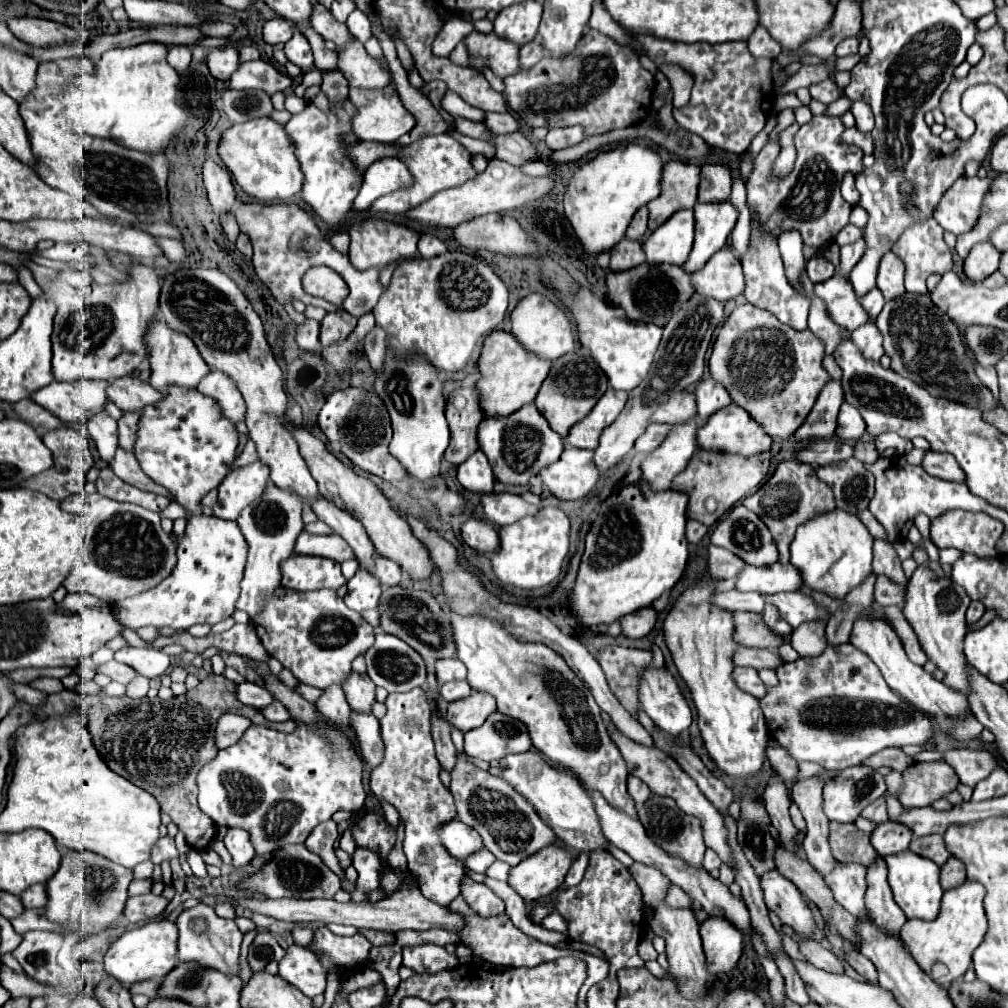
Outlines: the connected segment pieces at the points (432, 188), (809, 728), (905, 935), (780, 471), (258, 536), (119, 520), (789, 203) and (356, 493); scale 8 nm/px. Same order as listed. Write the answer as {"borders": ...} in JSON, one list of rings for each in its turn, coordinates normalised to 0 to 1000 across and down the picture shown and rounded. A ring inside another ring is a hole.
{"borders":[[[[434,133],[434,135],[424,135],[424,137],[414,139],[412,143],[400,149],[396,159],[402,161],[404,167],[408,169],[408,173],[412,175],[412,183],[408,187],[398,187],[390,192],[384,192],[372,198],[372,202],[365,208],[366,211],[401,212],[432,194],[436,188],[443,188],[445,183],[459,183],[465,177],[473,175],[473,171],[467,165],[467,153],[451,137],[443,133]]],[[[842,637],[822,641],[809,653],[791,653],[789,657],[781,657],[771,665],[771,671],[773,679],[769,683],[763,683],[763,688],[755,694],[755,702],[761,712],[763,726],[775,740],[785,746],[791,756],[803,754],[814,758],[818,764],[832,766],[836,762],[854,758],[858,752],[880,740],[914,740],[924,734],[934,722],[934,716],[930,716],[930,712],[916,708],[896,692],[892,692],[874,673],[874,667],[862,655],[862,651],[854,649],[854,645],[846,643]]],[[[959,873],[955,879],[936,887],[934,905],[930,913],[900,913],[894,921],[894,933],[904,944],[904,948],[926,970],[926,974],[930,974],[936,980],[939,980],[945,972],[953,970],[959,964],[965,942],[975,935],[975,929],[979,925],[975,891],[977,881],[971,875]],[[932,956],[936,962],[932,962]]],[[[777,456],[771,460],[767,472],[747,492],[741,492],[737,496],[737,502],[747,506],[761,520],[761,524],[765,526],[765,530],[771,538],[773,550],[775,550],[773,558],[781,558],[783,556],[783,540],[787,536],[789,524],[795,522],[797,518],[805,516],[811,510],[826,506],[828,494],[826,494],[824,484],[811,474],[809,464],[805,460],[795,460],[789,456]]],[[[271,478],[265,480],[263,490],[255,494],[255,498],[247,500],[239,512],[235,514],[235,520],[247,540],[247,552],[239,575],[239,591],[233,599],[235,605],[243,605],[247,613],[251,613],[259,601],[271,591],[271,583],[279,579],[279,556],[287,554],[291,550],[291,542],[295,532],[301,528],[301,516],[299,516],[299,492],[293,490],[293,486],[275,484]]],[[[83,485],[63,494],[61,506],[78,510],[84,516],[84,530],[74,552],[74,562],[61,579],[68,587],[86,587],[120,597],[156,581],[156,577],[170,569],[176,558],[176,544],[168,530],[162,528],[156,508],[144,506],[136,500],[114,498],[96,488],[86,490]]],[[[807,115],[805,121],[797,123],[789,133],[791,159],[779,177],[767,175],[769,143],[761,143],[751,159],[749,167],[741,179],[741,202],[751,212],[759,212],[759,224],[769,232],[775,228],[793,228],[797,240],[803,244],[820,244],[828,240],[830,230],[842,222],[844,202],[840,202],[832,190],[838,173],[856,171],[856,153],[848,145],[838,145],[832,141],[836,131],[836,121],[832,117]]],[[[285,419],[285,425],[291,427],[291,433],[295,435],[297,438],[297,446],[299,446],[299,452],[303,454],[305,458],[305,464],[307,468],[311,470],[314,482],[316,482],[316,488],[330,496],[332,502],[348,508],[364,526],[370,542],[372,542],[372,548],[376,552],[382,552],[390,558],[394,558],[398,562],[398,565],[408,573],[408,575],[424,575],[428,573],[428,567],[430,567],[430,556],[426,554],[426,548],[424,544],[410,532],[406,520],[392,508],[390,500],[380,492],[380,488],[366,476],[366,474],[360,474],[356,470],[352,470],[348,464],[344,464],[340,458],[336,458],[324,444],[322,440],[313,435],[311,431],[307,431],[305,427],[295,427],[289,419]]]]}

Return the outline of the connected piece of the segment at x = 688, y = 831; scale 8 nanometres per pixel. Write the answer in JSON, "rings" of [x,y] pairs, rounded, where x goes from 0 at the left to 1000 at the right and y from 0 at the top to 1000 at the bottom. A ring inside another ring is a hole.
{"rings":[[[648,788],[636,802],[634,802],[634,813],[638,817],[638,821],[642,823],[642,827],[648,831],[648,835],[652,839],[656,839],[658,843],[662,843],[668,849],[674,849],[678,853],[682,853],[686,859],[695,859],[697,855],[697,847],[699,847],[699,837],[697,837],[697,823],[695,823],[695,815],[684,808],[680,808],[670,796],[668,792],[660,792],[660,790],[652,790]]]}

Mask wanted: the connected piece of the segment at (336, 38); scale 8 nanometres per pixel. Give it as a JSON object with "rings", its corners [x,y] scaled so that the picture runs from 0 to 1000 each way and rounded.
{"rings":[[[311,4],[311,12],[309,12],[309,26],[322,38],[322,40],[330,40],[334,46],[340,46],[346,40],[346,30],[342,24],[334,22],[328,12],[318,6],[318,4]]]}

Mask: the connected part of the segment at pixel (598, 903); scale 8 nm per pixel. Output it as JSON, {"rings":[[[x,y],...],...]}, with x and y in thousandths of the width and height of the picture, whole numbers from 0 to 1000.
{"rings":[[[596,843],[586,845],[578,873],[568,881],[555,881],[547,891],[553,893],[553,905],[563,915],[564,931],[596,940],[602,946],[608,964],[638,958],[638,952],[632,946],[632,937],[638,929],[636,925],[642,921],[638,915],[638,889],[624,861],[606,847]]]}

